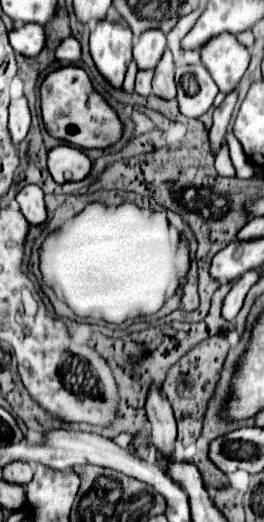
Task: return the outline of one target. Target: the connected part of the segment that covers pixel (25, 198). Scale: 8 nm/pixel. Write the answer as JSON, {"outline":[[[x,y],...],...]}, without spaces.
{"outline":[[[30,184],[30,186],[24,186],[20,190],[20,194],[16,196],[20,208],[22,208],[22,214],[24,218],[32,224],[32,226],[40,226],[46,222],[46,202],[44,202],[44,192]]]}

